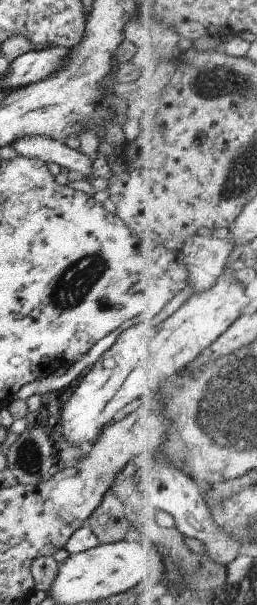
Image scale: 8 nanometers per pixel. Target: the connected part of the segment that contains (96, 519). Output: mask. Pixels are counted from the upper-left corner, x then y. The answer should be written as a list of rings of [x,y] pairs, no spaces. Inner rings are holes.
[[[106,492],[84,524],[95,534],[100,545],[125,539],[128,530],[122,503],[110,492]]]

